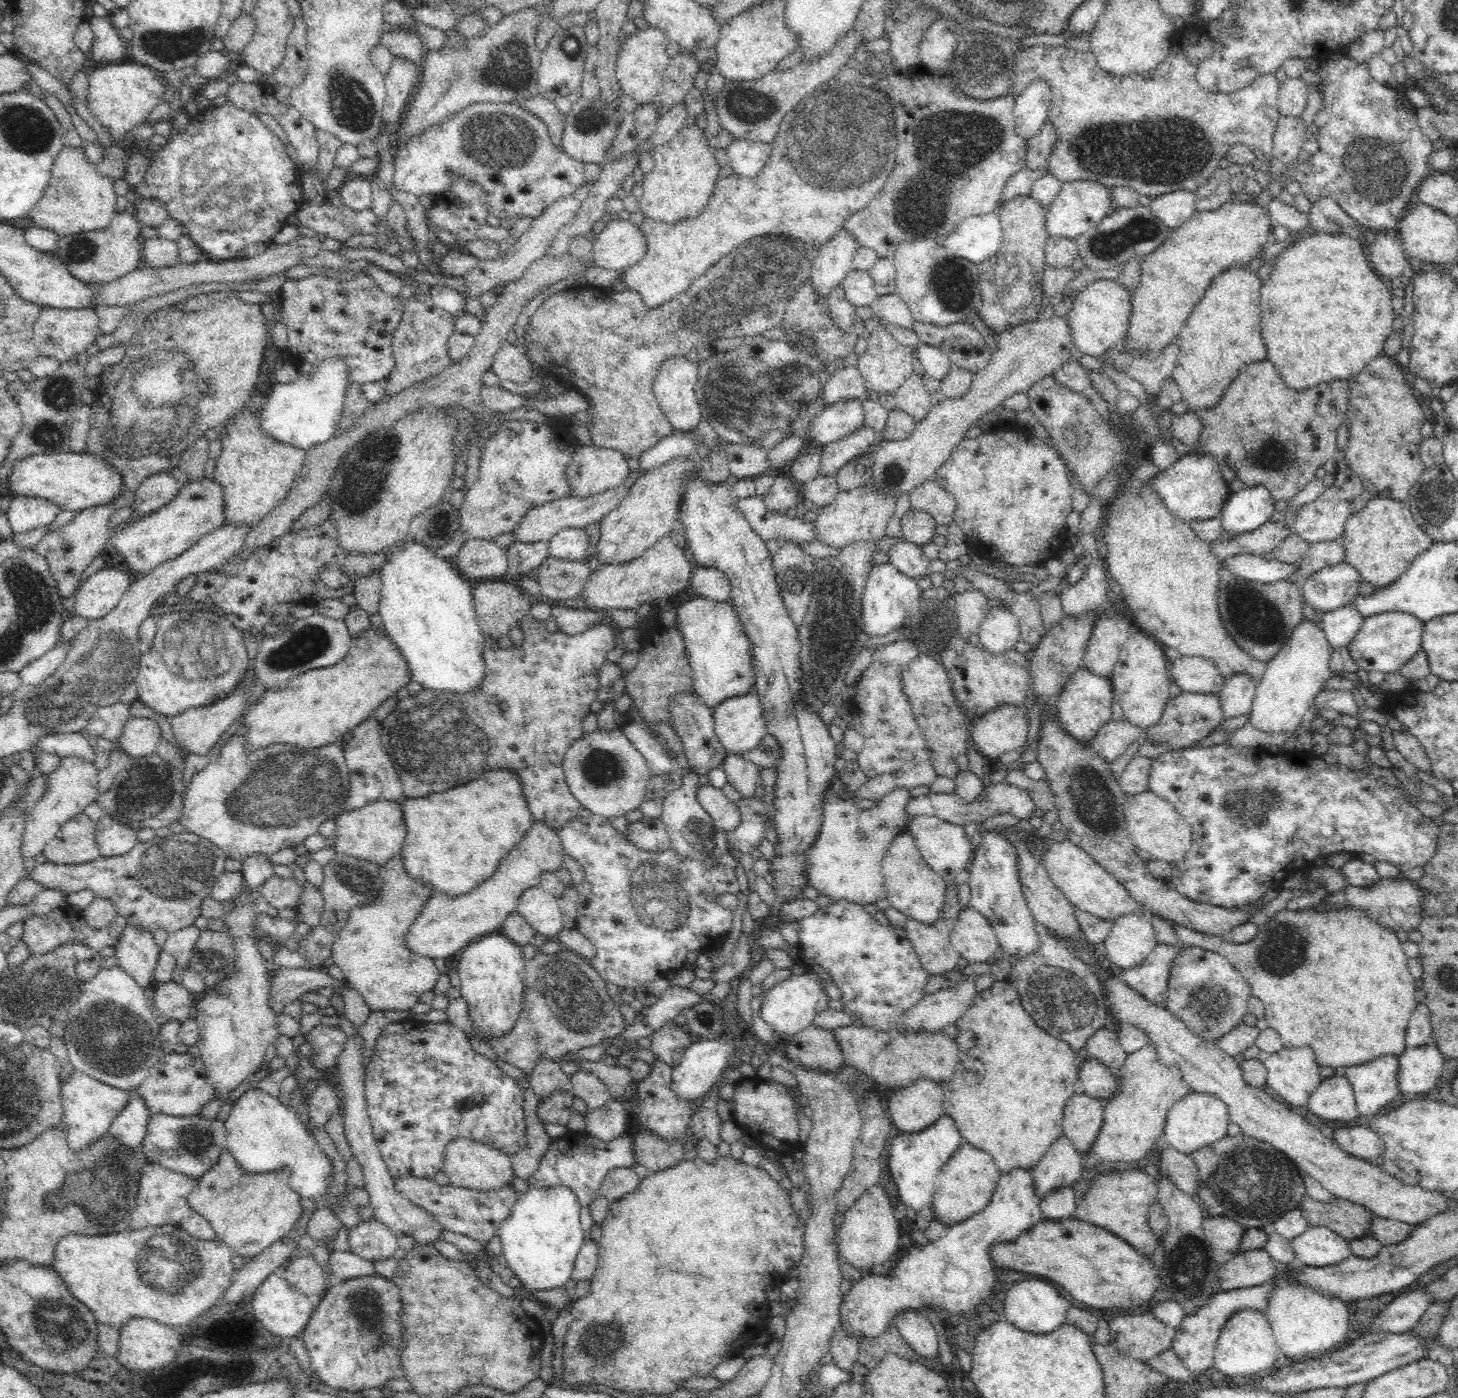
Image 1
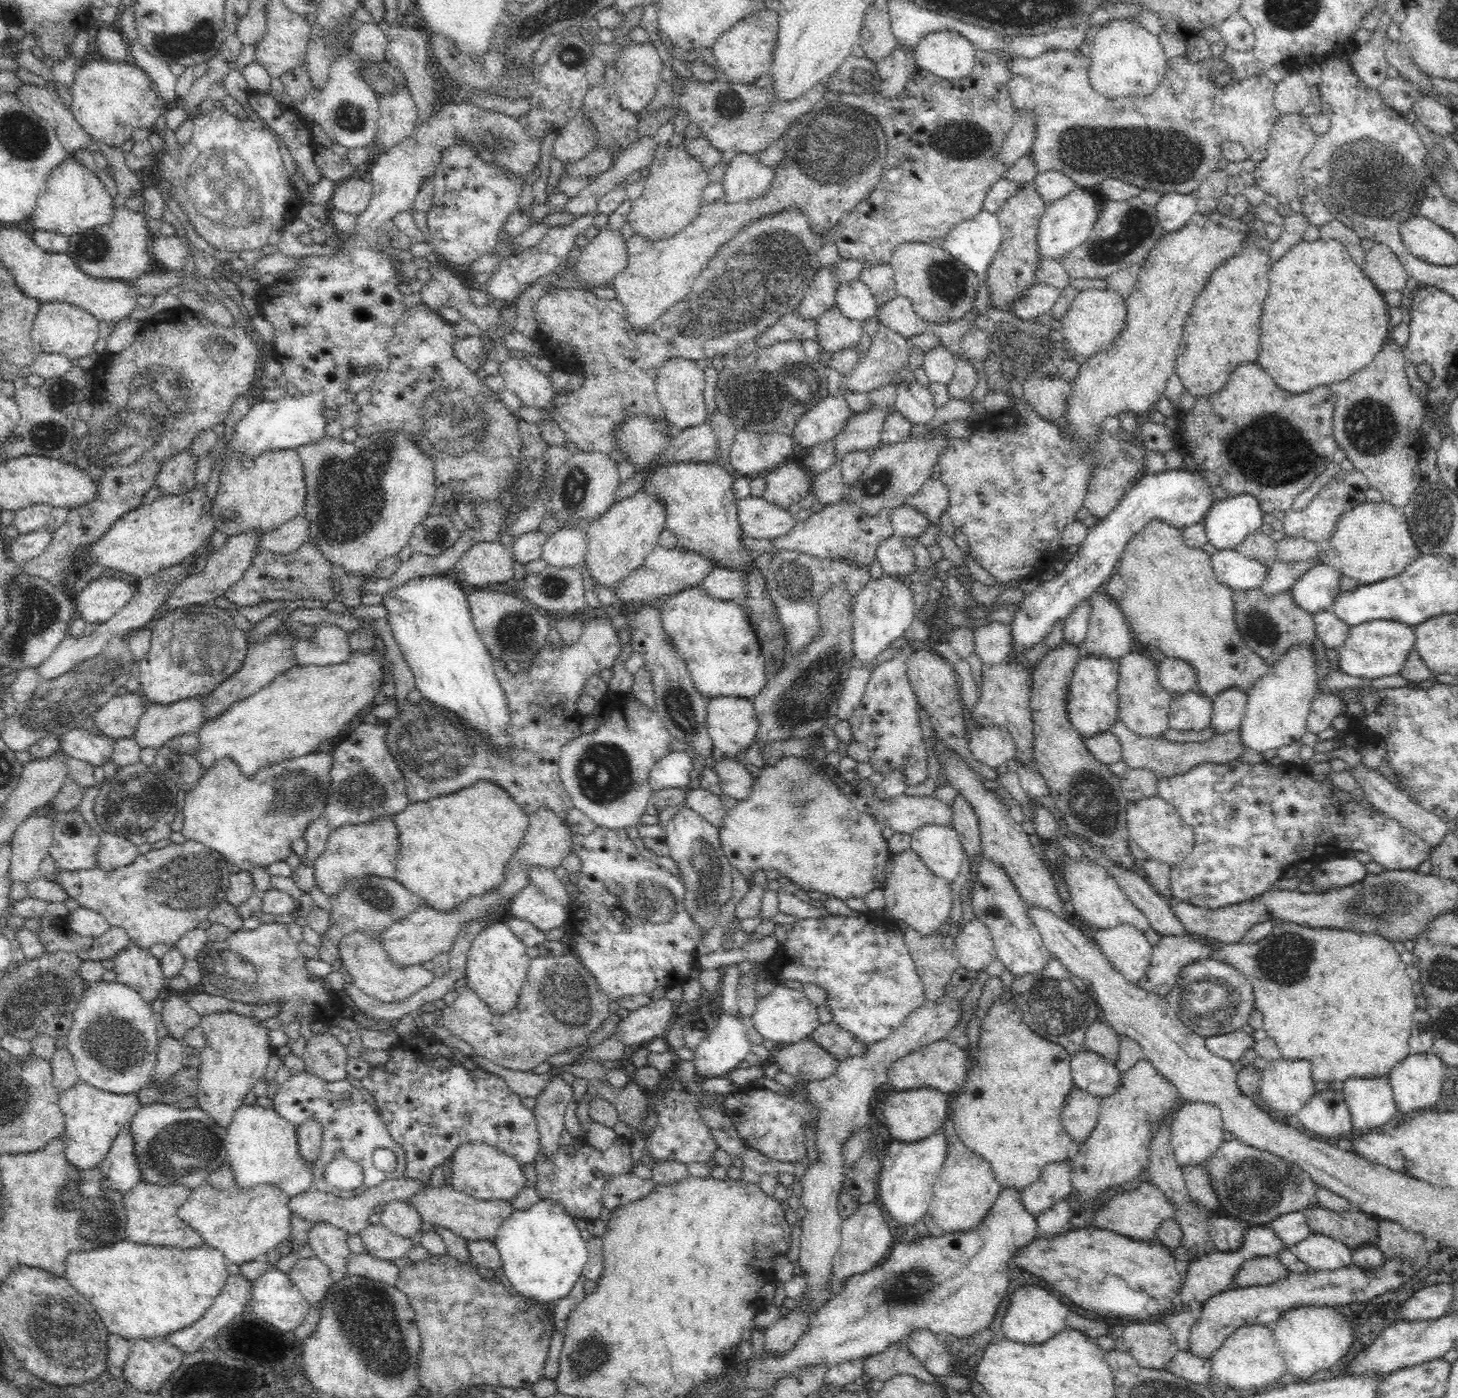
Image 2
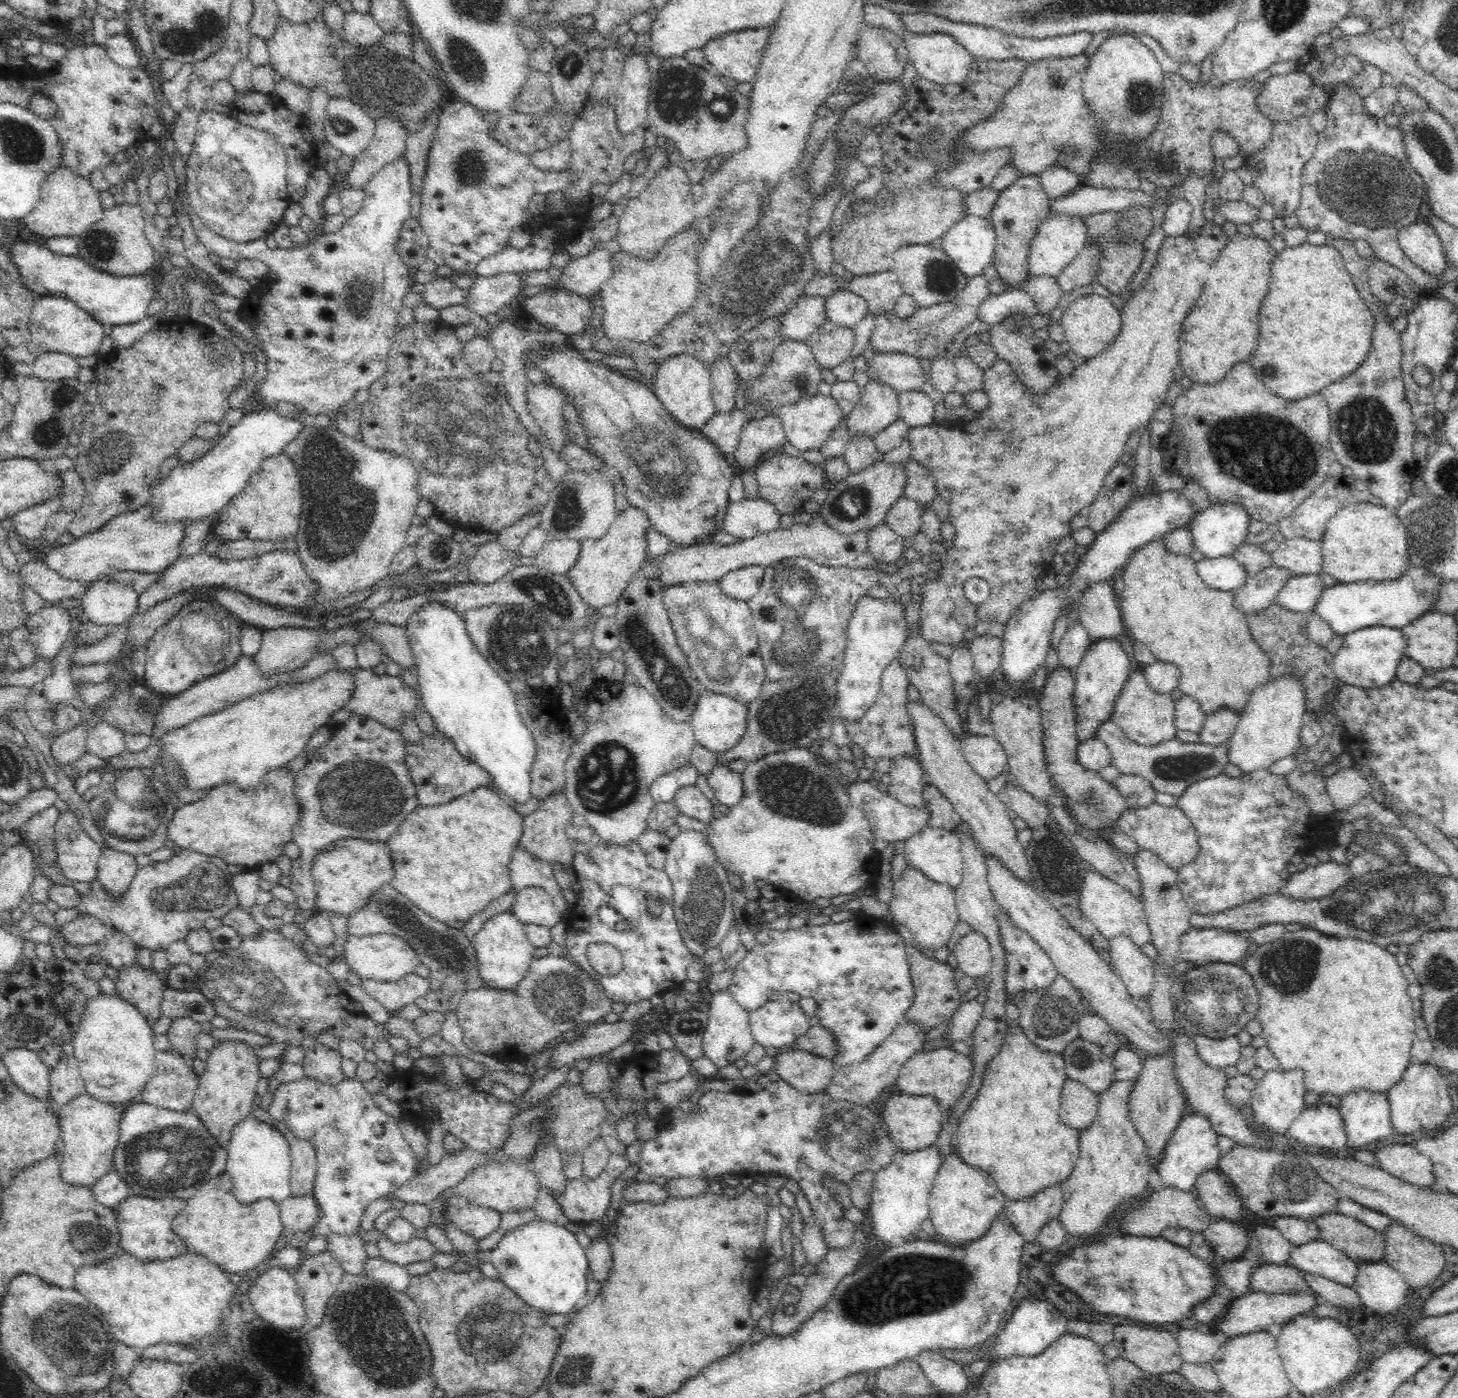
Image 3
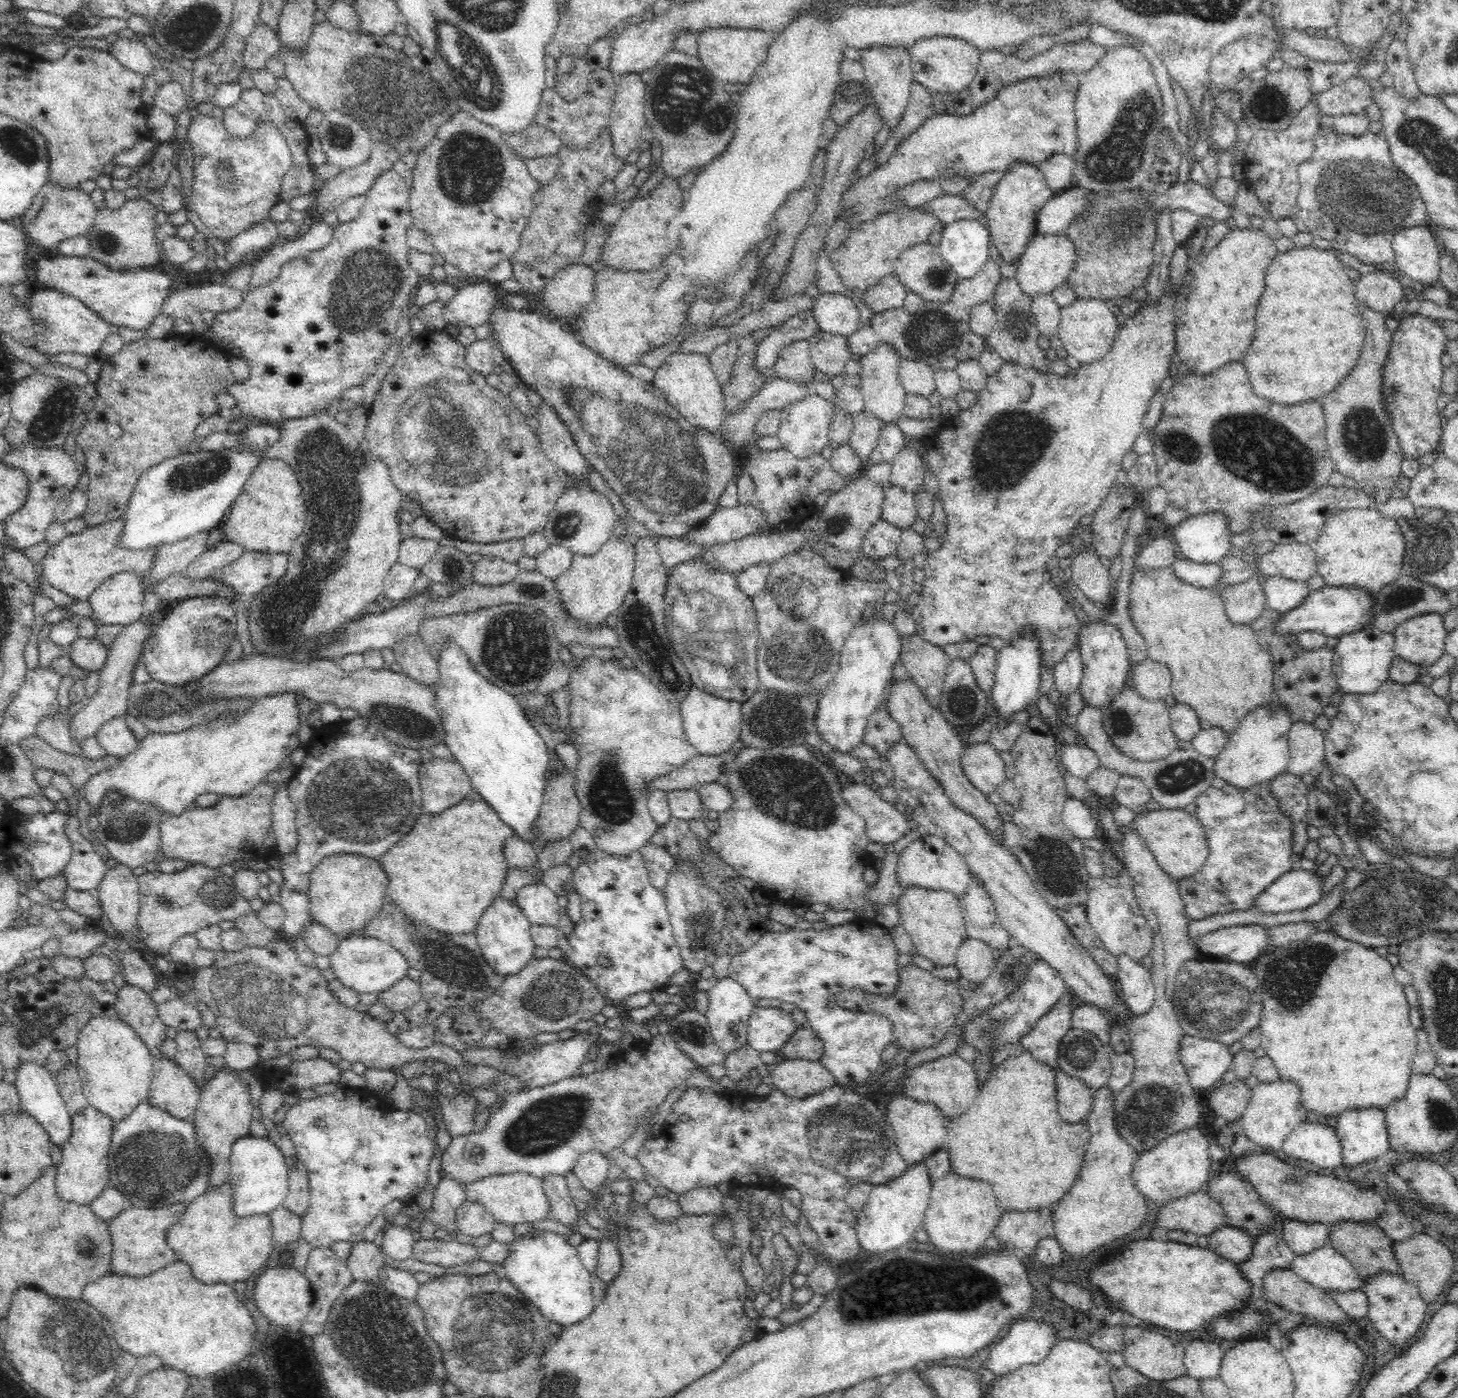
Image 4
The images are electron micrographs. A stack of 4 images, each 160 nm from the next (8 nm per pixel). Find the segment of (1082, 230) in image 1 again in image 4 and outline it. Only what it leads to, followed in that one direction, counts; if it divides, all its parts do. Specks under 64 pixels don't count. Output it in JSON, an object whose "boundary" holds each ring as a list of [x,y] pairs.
{"boundary":[[[1066,232],[1054,235],[1036,235],[1025,246],[1024,252],[1016,262],[1015,279],[1021,286],[1022,292],[1030,298],[1034,298],[1038,294],[1048,294],[1067,280],[1070,270],[1074,268],[1076,255],[1074,243],[1068,239]]]}

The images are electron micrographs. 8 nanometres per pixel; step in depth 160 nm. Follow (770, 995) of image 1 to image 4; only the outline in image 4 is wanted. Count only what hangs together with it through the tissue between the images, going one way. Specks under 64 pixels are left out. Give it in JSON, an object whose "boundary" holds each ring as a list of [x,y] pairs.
{"boundary":[[[755,1007],[747,1022],[748,1046],[757,1052],[772,1052],[777,1054],[790,1036],[798,1030],[791,1013],[777,1007]]]}

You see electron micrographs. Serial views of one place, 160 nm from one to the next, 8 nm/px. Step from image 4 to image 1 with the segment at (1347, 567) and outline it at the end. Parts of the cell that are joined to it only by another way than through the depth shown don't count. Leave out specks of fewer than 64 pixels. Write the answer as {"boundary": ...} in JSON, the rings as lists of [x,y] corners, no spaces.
{"boundary":[[[1380,495],[1372,497],[1362,510],[1346,519],[1340,541],[1345,546],[1343,560],[1356,568],[1362,580],[1375,587],[1388,586],[1396,582],[1406,572],[1413,558],[1434,543],[1414,522],[1406,502]]]}

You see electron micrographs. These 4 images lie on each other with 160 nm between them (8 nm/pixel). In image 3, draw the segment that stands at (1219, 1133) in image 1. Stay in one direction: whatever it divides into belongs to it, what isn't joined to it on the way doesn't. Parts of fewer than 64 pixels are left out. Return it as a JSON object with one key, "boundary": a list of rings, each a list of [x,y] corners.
{"boundary":[[[1190,1111],[1182,1118],[1182,1121],[1172,1133],[1170,1140],[1166,1143],[1160,1160],[1154,1160],[1155,1170],[1160,1180],[1166,1187],[1182,1191],[1194,1191],[1198,1176],[1206,1170],[1215,1170],[1221,1156],[1218,1151],[1218,1133],[1210,1125],[1210,1119],[1198,1113]]]}

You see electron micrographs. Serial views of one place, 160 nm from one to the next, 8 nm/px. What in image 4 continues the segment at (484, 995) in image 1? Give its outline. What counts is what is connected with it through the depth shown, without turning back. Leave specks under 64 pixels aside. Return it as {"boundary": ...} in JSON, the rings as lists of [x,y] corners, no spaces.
{"boundary":[[[498,896],[490,903],[490,906],[479,918],[474,933],[482,954],[494,969],[494,973],[503,977],[516,974],[532,960],[535,942],[531,937],[531,925],[528,917],[518,908],[515,901]]]}

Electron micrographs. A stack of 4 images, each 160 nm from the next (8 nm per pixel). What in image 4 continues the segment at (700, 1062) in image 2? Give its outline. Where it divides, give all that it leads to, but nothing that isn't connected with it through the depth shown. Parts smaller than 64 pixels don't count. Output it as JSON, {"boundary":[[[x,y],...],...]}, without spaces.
{"boundary":[[[724,977],[714,981],[713,987],[709,990],[709,1004],[705,1013],[710,1032],[714,1041],[722,1053],[728,1056],[732,1050],[738,1050],[742,1046],[748,1046],[747,1022],[756,1002],[748,997],[746,989],[736,982],[732,977]]]}

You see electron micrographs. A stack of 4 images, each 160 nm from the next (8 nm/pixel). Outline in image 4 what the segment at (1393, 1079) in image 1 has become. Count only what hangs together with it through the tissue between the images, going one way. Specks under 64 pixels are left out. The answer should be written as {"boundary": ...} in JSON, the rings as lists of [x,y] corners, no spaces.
{"boundary":[[[1380,1106],[1345,1111],[1338,1116],[1336,1134],[1342,1147],[1343,1169],[1376,1160],[1389,1149],[1386,1112]]]}

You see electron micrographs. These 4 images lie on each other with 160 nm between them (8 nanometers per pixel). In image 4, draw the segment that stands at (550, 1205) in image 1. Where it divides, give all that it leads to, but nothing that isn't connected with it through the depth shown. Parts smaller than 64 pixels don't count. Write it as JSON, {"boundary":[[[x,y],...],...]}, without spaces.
{"boundary":[[[546,1228],[535,1237],[514,1237],[510,1243],[510,1252],[502,1262],[501,1273],[508,1277],[514,1286],[547,1318],[549,1322],[562,1324],[563,1327],[580,1322],[594,1310],[594,1296],[590,1285],[590,1272],[582,1265],[578,1251],[570,1243],[566,1235],[550,1232]]]}

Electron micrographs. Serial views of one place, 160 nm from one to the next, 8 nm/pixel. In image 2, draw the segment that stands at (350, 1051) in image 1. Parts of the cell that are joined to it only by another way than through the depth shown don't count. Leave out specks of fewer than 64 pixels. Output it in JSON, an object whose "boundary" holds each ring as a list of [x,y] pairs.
{"boundary":[[[394,1200],[384,1203],[385,1207],[380,1213],[381,1225],[394,1234],[411,1238],[421,1232],[422,1218],[416,1207],[407,1205],[404,1200]]]}

